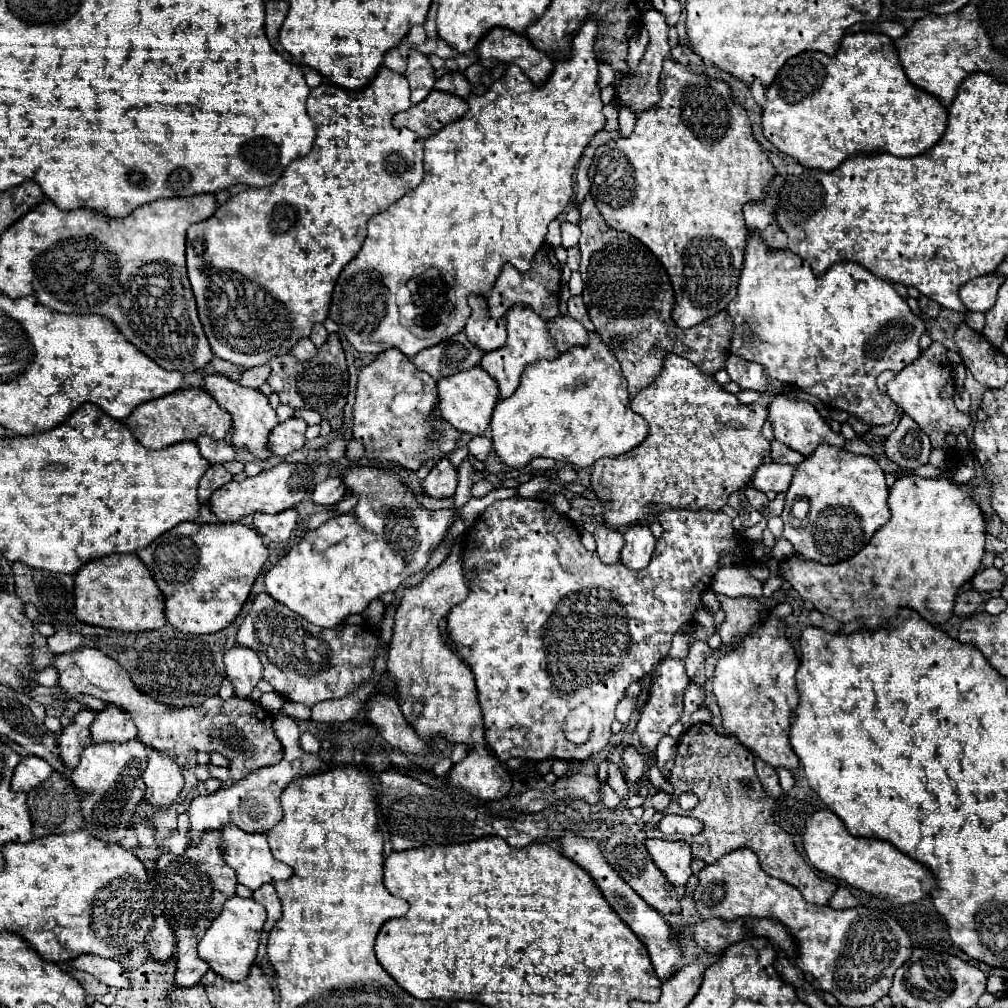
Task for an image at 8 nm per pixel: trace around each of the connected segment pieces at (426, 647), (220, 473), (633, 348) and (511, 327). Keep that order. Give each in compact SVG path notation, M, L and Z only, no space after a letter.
M455 543L449 557L433 569L421 585L405 591L395 611L387 673L395 681L403 717L421 739L429 741L441 737L449 743L485 747L481 707L477 703L473 675L469 673L471 669L445 643L441 643L439 633L439 619L443 619L453 605L463 601L467 593L469 583L463 575L463 545Z
M209 467L207 473L203 475L203 479L199 481L199 501L207 503L207 499L211 497L211 493L215 489L229 483L233 477L225 471L225 467Z
M587 195L579 207L581 219L579 219L579 229L581 229L581 239L579 239L579 249L581 249L581 277L585 283L583 289L583 301L589 311L589 317L595 325L595 331L601 335L603 343L613 343L615 339L623 339L623 347L611 347L617 361L621 363L621 371L627 379L627 389L629 395L637 395L639 391L647 389L655 377L663 369L663 359L667 353L675 353L679 357L685 357L691 361L703 375L713 377L719 369L725 369L725 361L729 357L729 345L733 337L733 321L731 317L723 311L711 319L705 319L703 323L689 327L689 329L679 329L673 319L671 319L671 309L673 309L673 287L669 283L669 277L663 269L663 265L655 259L655 255L639 243L633 235L621 233L611 229L605 219L599 215L599 209L595 207L595 201L591 195Z
M513 307L505 319L507 319L507 335L509 335L505 347L501 347L499 351L493 351L491 355L483 355L481 359L481 367L489 371L489 375L497 381L501 399L507 399L513 395L525 365L535 363L537 359L555 359L561 355L561 351L555 347L553 339L549 337L547 323L539 315L535 315L535 311L531 311L529 307Z

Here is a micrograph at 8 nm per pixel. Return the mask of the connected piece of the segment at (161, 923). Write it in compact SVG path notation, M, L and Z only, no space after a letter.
M155 917L155 925L153 925L153 929L149 933L149 941L147 941L149 955L155 961L165 963L173 957L173 949L175 949L175 935L171 931L171 925L163 917Z

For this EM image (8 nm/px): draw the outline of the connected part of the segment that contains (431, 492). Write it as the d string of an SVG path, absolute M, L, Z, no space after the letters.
M441 459L431 471L429 475L421 481L421 487L425 491L425 495L433 497L433 499L443 499L443 497L453 497L455 487L457 487L457 479L455 479L455 469L447 459Z

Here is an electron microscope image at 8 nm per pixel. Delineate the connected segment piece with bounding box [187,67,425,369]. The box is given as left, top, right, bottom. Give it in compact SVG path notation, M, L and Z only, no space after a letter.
M381 67L375 81L371 81L365 89L361 91L347 91L341 87L335 87L333 83L323 81L317 89L311 91L309 99L307 99L307 113L315 123L315 145L311 149L309 155L299 157L295 161L291 161L283 173L283 177L267 189L245 189L237 195L233 195L227 203L223 203L215 215L211 215L209 219L195 223L187 229L187 271L189 271L189 281L193 287L193 295L197 301L197 311L199 311L199 319L201 325L205 329L205 335L211 343L211 349L217 357L231 361L235 365L241 365L245 369L249 367L257 367L257 365L265 365L269 363L273 357L285 355L293 349L293 345L303 339L309 337L311 329L315 323L323 323L327 319L327 311L329 311L329 303L331 303L331 293L335 287L335 281L339 277L339 273L343 271L343 267L357 257L365 235L367 235L367 221L375 215L385 211L387 207L391 207L395 201L399 201L403 195L407 195L409 191L415 189L415 185L421 183L425 171L423 171L423 141L407 129L395 129L391 125L391 119L395 113L399 111L407 111L411 107L411 99L409 99L411 91L409 91L409 83L405 79L405 75L395 73L387 67Z

